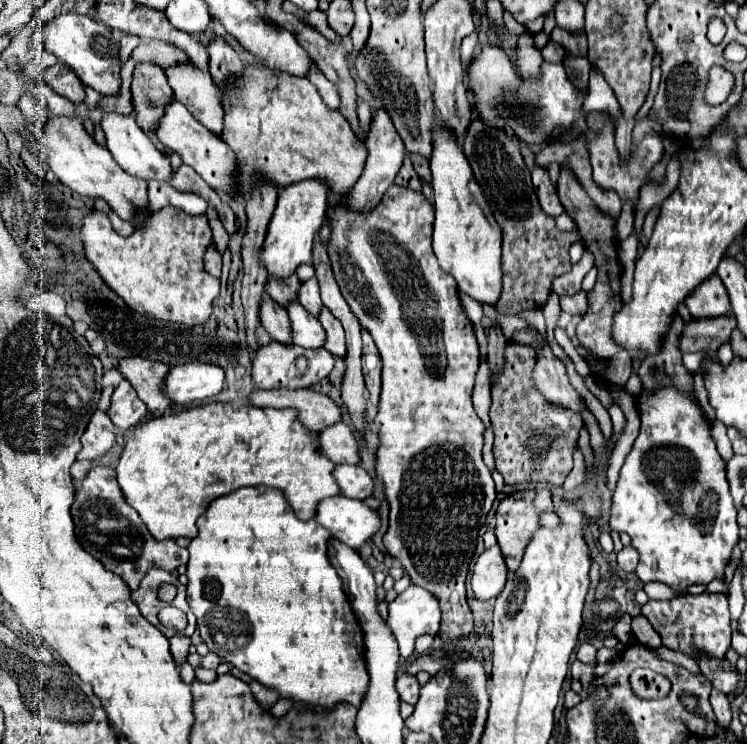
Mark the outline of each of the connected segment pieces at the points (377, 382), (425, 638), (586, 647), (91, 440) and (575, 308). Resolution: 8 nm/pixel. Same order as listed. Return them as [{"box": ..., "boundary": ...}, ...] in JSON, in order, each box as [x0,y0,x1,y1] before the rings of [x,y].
[{"box":[363,328,381,406],"boundary":[[[363,328],[363,376],[365,376],[365,386],[369,390],[371,402],[377,406],[379,402],[379,392],[381,392],[381,356],[379,350],[371,338],[371,334]]]},{"box":[415,634,433,656],"boundary":[[[423,634],[423,636],[419,636],[417,638],[417,642],[415,642],[415,656],[421,656],[421,654],[425,654],[425,652],[429,652],[431,648],[433,648],[433,636],[429,636],[429,634]]]},{"box":[577,642,595,664],"boundary":[[[581,642],[579,650],[577,650],[577,658],[579,658],[581,662],[595,664],[595,646],[591,646],[589,642]]]},{"box":[77,410,115,460],"boundary":[[[97,410],[89,424],[87,430],[81,436],[81,452],[77,454],[77,460],[97,460],[107,454],[107,450],[115,442],[115,424],[107,416],[107,412]]]},{"box":[561,290,587,314],"boundary":[[[579,290],[573,296],[561,296],[561,308],[569,314],[583,314],[587,308],[587,292]]]}]

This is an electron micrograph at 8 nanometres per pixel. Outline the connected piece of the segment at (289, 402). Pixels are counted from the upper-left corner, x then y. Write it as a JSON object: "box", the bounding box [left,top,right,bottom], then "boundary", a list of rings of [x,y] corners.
{"box":[247,390,341,432],"boundary":[[[253,390],[247,402],[257,408],[295,408],[297,420],[311,432],[341,420],[341,410],[335,402],[313,390]]]}

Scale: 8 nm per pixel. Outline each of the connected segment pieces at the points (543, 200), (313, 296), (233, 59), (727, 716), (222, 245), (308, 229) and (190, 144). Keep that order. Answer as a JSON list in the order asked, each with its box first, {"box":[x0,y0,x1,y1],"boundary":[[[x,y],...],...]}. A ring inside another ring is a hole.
[{"box":[533,166,563,216],"boundary":[[[535,166],[533,172],[533,186],[535,186],[535,194],[539,198],[539,204],[541,208],[549,214],[549,216],[559,216],[563,214],[563,204],[559,202],[559,196],[557,196],[557,190],[555,190],[555,184],[551,182],[549,178],[549,170],[543,168],[543,166]]]},{"box":[299,278,321,316],"boundary":[[[309,278],[307,282],[301,282],[301,288],[299,288],[299,302],[309,310],[313,312],[315,316],[319,314],[321,310],[321,298],[319,298],[319,284],[317,284],[317,278]]]},{"box":[207,36,243,86],"boundary":[[[215,36],[207,48],[209,48],[209,72],[219,86],[223,84],[223,80],[229,74],[241,72],[243,64],[241,64],[239,56],[223,36]]]},{"box":[711,688,731,728],"boundary":[[[713,688],[713,692],[711,692],[711,706],[713,706],[713,714],[715,714],[719,726],[729,728],[729,724],[731,724],[731,710],[729,710],[727,696]]]},{"box":[207,206,229,254],"boundary":[[[211,206],[207,208],[207,218],[209,218],[211,230],[213,230],[213,240],[215,240],[215,244],[217,244],[217,252],[219,252],[219,254],[225,254],[227,244],[229,244],[229,234],[227,234],[227,230],[223,228],[223,224],[221,224],[215,208],[211,208]]]},{"box":[261,180,329,278],"boundary":[[[301,180],[281,190],[277,208],[267,228],[267,238],[261,248],[261,260],[267,266],[267,272],[279,278],[285,278],[297,270],[299,264],[311,262],[311,248],[313,240],[323,226],[329,210],[329,184],[325,180]]]},{"box":[155,100,233,196],"boundary":[[[173,100],[171,104],[165,106],[165,114],[161,118],[161,122],[157,124],[155,130],[157,138],[173,152],[177,152],[181,156],[181,160],[191,166],[213,190],[217,192],[227,192],[233,196],[233,152],[231,148],[213,132],[209,132],[201,122],[197,122],[191,112],[187,112],[183,108],[183,104],[179,104],[177,100]]]}]

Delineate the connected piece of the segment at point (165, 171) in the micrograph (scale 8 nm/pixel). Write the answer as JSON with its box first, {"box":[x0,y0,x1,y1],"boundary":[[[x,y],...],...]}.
{"box":[101,110,173,182],"boundary":[[[105,110],[105,112],[103,112],[103,120],[101,120],[101,128],[103,128],[103,132],[105,132],[109,152],[113,154],[113,158],[119,162],[119,166],[121,166],[125,172],[129,172],[129,174],[133,174],[133,176],[139,176],[139,178],[143,178],[143,180],[169,182],[169,178],[173,176],[169,158],[167,158],[165,154],[161,154],[161,152],[153,146],[153,142],[151,142],[149,136],[141,130],[141,126],[135,122],[133,116]]]}

